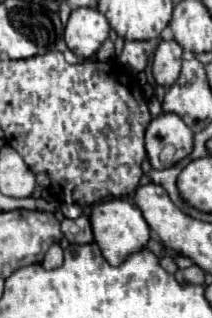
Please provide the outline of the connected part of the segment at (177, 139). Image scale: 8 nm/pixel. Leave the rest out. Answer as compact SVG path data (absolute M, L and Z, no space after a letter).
M160 114L150 122L146 130L146 154L150 158L150 164L158 170L166 168L166 164L160 160L160 152L164 146L176 148L172 164L180 162L192 152L190 128L174 114Z

